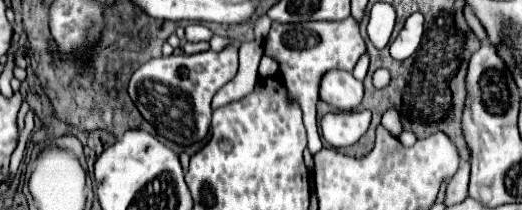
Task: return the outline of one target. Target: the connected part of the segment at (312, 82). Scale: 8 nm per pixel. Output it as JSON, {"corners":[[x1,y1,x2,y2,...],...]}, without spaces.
{"corners":[[353,17,343,21,313,21,313,23,271,23,271,31,263,43,265,55,279,61,281,79,293,101,299,103,303,111,303,125,307,129,309,151,317,153,323,143,317,133,315,105,319,101,319,79,329,69,353,71,357,59,365,53,365,41,359,33,359,23]]}

